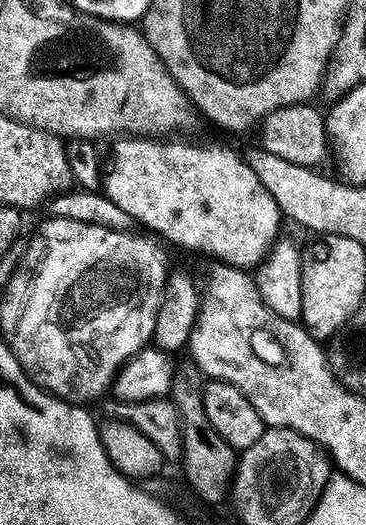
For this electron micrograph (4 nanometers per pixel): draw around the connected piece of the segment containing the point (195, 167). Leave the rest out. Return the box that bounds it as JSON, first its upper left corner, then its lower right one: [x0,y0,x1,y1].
[106,137,282,272]

